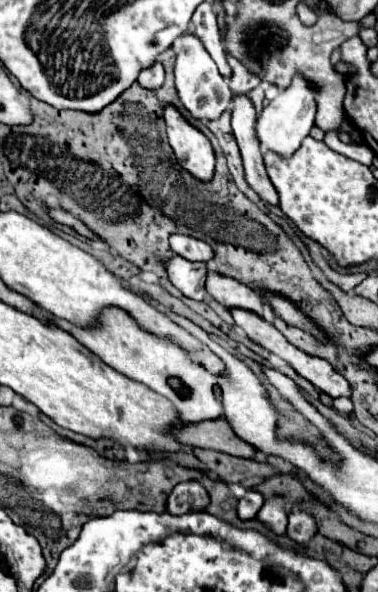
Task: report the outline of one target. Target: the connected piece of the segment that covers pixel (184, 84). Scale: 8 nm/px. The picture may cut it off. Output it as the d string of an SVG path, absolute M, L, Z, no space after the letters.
M182 35L182 49L176 57L174 65L174 83L176 83L176 93L186 111L200 121L212 121L222 115L224 109L228 109L228 103L232 99L232 93L228 89L228 79L222 79L218 75L218 69L214 67L214 61L210 55L206 55L206 49L202 47L202 41L196 35Z

